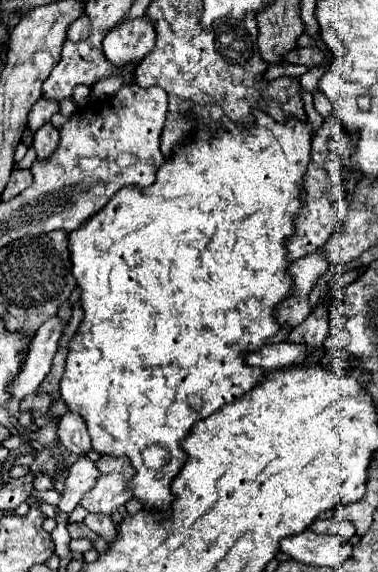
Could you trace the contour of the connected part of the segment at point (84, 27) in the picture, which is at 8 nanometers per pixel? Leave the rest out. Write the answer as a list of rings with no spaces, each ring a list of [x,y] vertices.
[[[82,16],[82,18],[78,18],[78,20],[70,26],[70,30],[68,30],[68,40],[70,40],[70,42],[80,42],[80,40],[84,40],[84,38],[90,36],[90,30],[92,30],[92,24],[90,24],[88,16]]]

